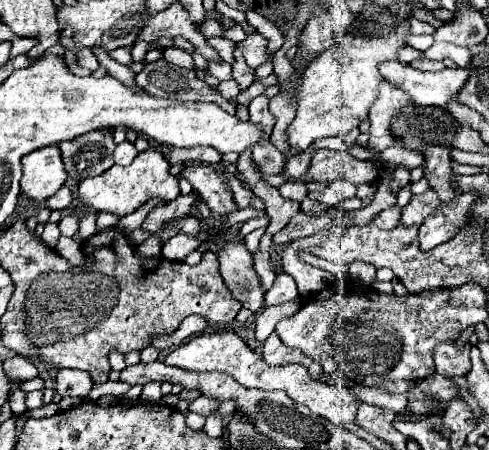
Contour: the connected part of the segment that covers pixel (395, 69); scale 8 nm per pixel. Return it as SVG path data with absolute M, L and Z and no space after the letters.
M398 60L383 62L380 73L392 86L402 88L416 106L442 106L450 102L450 96L464 84L462 70L446 68L442 72L422 72Z

